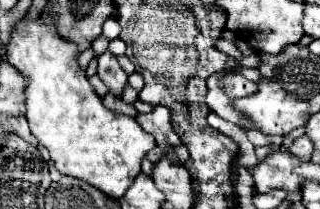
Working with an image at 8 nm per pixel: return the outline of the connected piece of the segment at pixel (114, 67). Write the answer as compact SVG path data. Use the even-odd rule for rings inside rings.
M105 51L105 53L101 53L97 57L97 61L99 61L97 75L103 79L103 83L109 87L111 93L115 93L115 95L121 97L123 85L127 83L127 73L121 69L121 65L117 61L117 55Z

